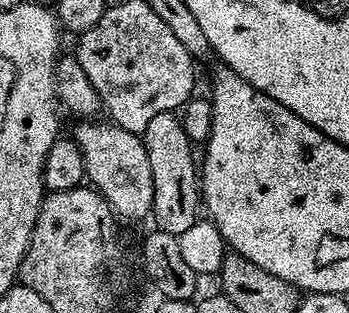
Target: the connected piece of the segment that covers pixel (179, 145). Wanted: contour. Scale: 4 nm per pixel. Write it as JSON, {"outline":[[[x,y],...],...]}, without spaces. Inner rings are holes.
{"outline":[[[161,112],[153,116],[149,128],[141,136],[145,144],[145,152],[149,152],[149,168],[153,168],[153,204],[151,214],[155,218],[154,225],[158,229],[178,236],[192,228],[201,214],[201,174],[197,169],[197,154],[194,154],[193,144],[189,136],[185,136],[185,128],[181,128],[178,113]]]}

